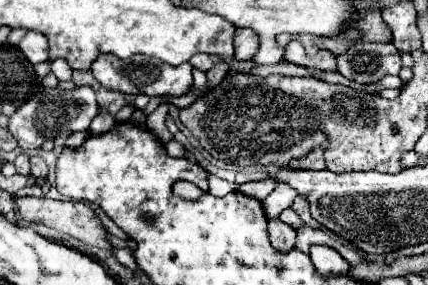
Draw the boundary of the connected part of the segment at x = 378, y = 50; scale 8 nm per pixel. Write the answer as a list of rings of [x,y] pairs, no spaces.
[[[358,43],[336,57],[338,71],[358,83],[376,83],[402,69],[400,53],[392,43]]]

